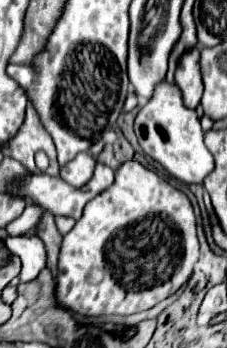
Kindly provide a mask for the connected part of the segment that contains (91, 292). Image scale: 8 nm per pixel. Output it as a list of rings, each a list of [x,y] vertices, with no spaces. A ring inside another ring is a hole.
[[[130,160],[116,168],[114,184],[86,204],[82,218],[64,236],[58,256],[58,274],[54,278],[54,298],[60,308],[82,316],[136,314],[178,292],[192,276],[196,262],[198,238],[190,200],[156,172],[144,168],[140,162]],[[92,270],[100,272],[100,276],[92,278]]]

